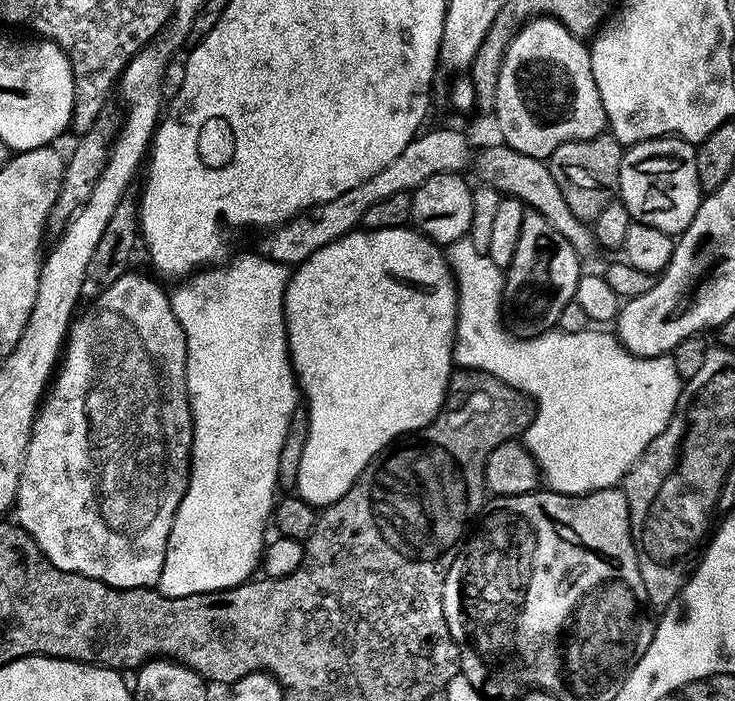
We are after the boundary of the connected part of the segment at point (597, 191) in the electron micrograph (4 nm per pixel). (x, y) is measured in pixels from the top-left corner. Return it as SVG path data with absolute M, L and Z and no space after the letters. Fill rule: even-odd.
M601 134L589 140L571 140L554 150L554 154L548 157L546 163L558 189L562 192L567 206L578 219L591 222L606 210L606 206L617 199L620 190L620 163L624 157L624 148L611 134Z

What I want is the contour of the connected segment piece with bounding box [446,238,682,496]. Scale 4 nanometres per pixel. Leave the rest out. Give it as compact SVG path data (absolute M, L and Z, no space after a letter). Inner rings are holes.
M467 238L447 245L446 259L452 269L452 279L456 281L453 361L461 369L485 372L514 386L532 401L532 421L522 434L522 443L536 460L543 483L551 491L567 496L585 496L588 492L617 487L631 470L632 463L648 449L650 442L666 430L681 403L682 381L671 355L635 356L625 350L611 331L585 330L578 334L566 334L549 330L527 338L511 336L500 325L505 273L490 262L487 252L480 252Z

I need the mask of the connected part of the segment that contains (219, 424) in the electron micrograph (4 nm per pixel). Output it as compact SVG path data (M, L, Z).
M267 255L240 256L229 259L223 266L208 266L187 279L176 289L171 289L172 309L186 334L186 390L192 411L192 466L188 469L188 489L178 506L174 526L166 546L166 562L162 562L162 574L158 590L163 596L182 598L203 592L222 592L226 588L237 588L257 571L266 547L264 527L269 527L274 511L274 501L278 496L278 454L282 454L282 442L286 442L286 426L298 407L298 381L292 370L292 360L288 356L288 331L284 325L284 291L288 288L289 265L268 259Z

